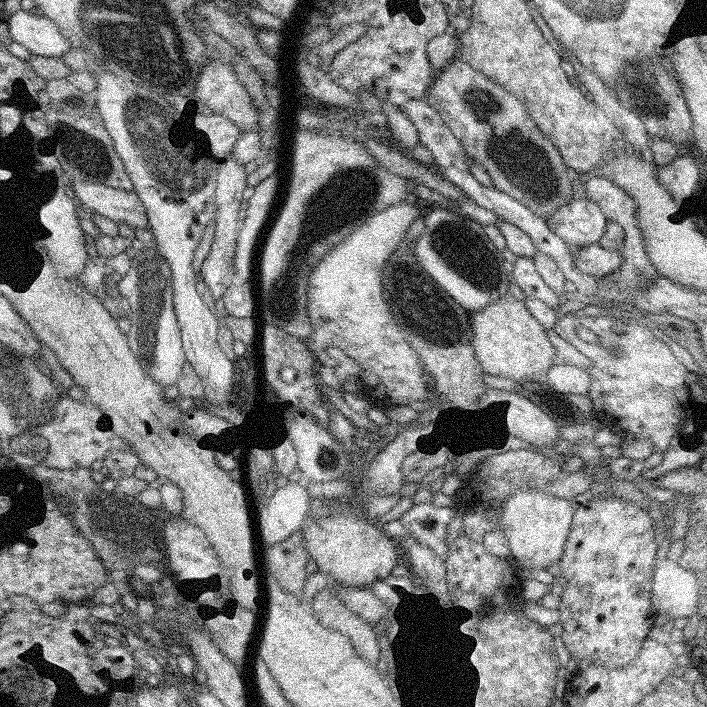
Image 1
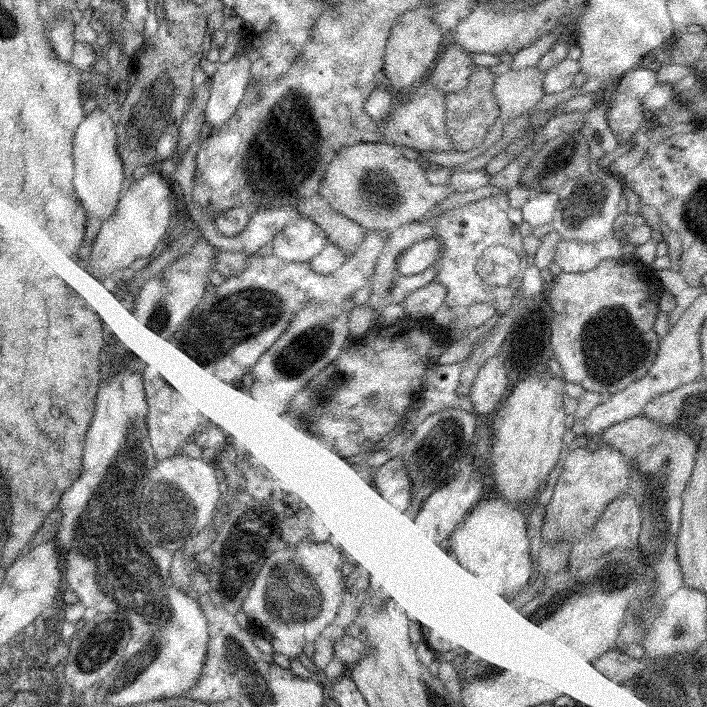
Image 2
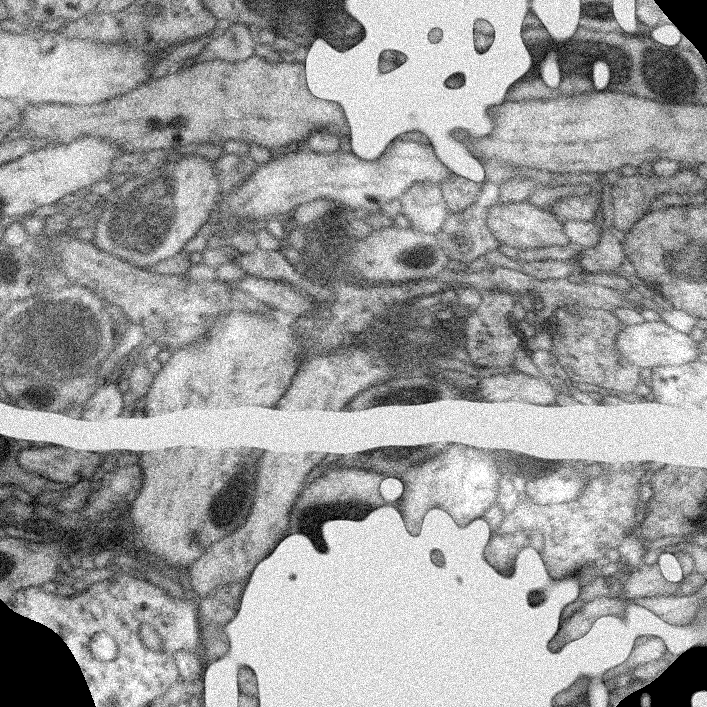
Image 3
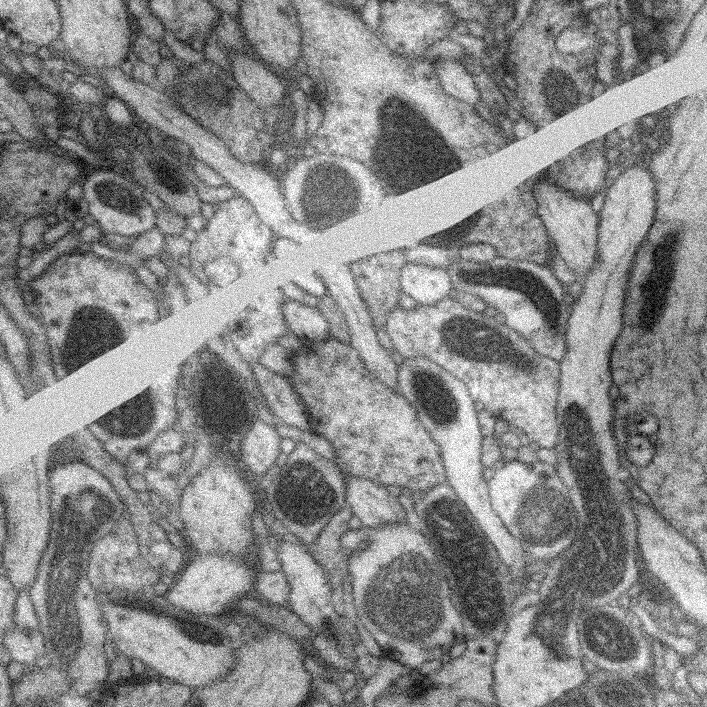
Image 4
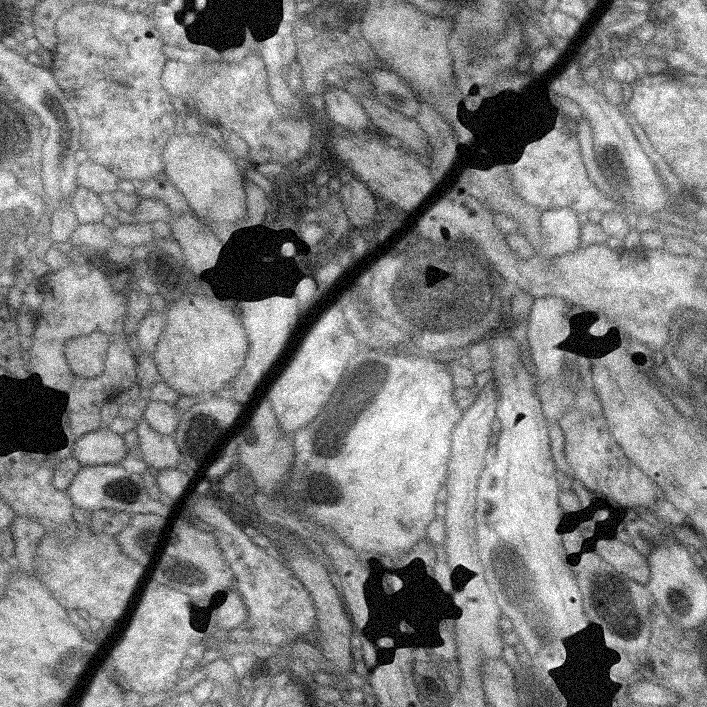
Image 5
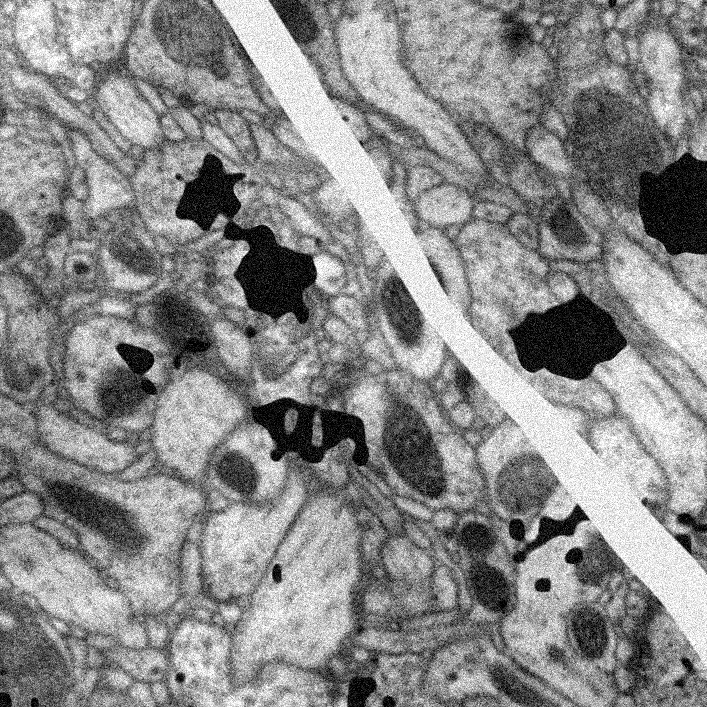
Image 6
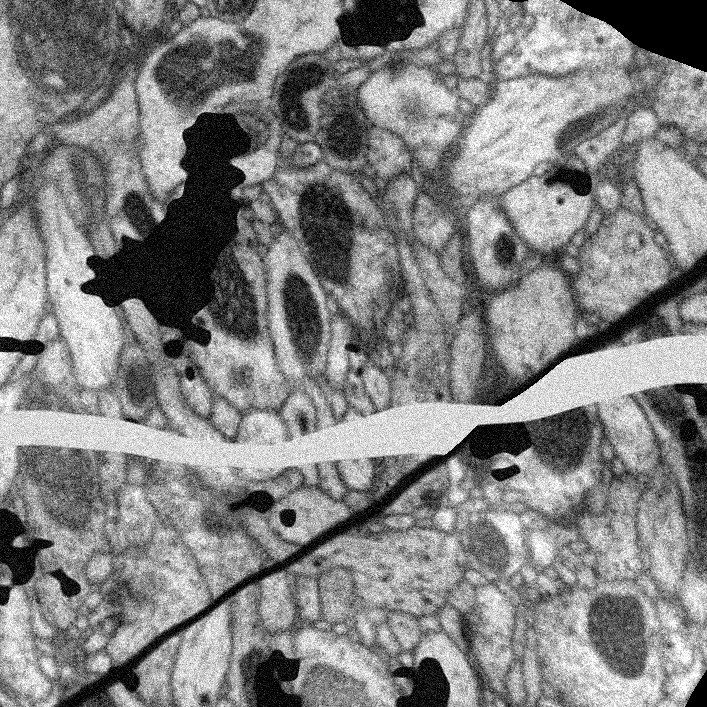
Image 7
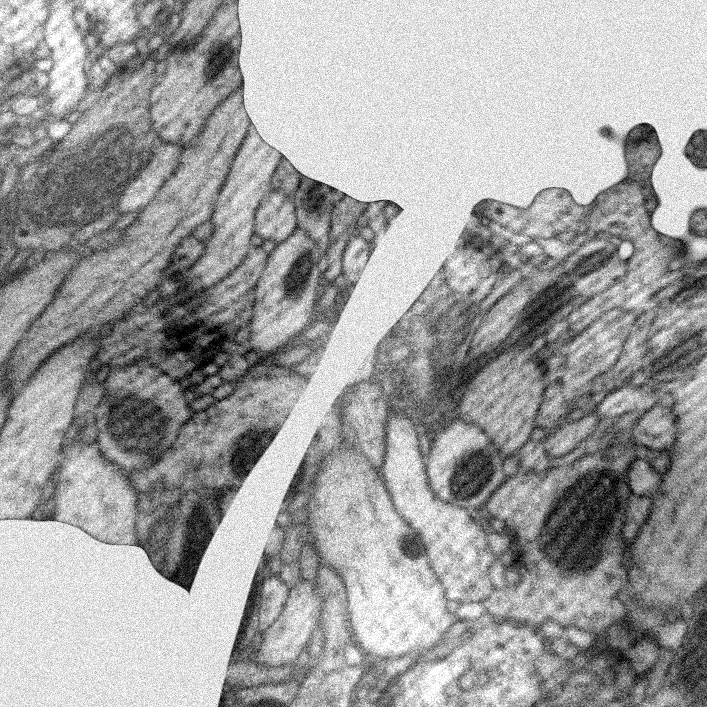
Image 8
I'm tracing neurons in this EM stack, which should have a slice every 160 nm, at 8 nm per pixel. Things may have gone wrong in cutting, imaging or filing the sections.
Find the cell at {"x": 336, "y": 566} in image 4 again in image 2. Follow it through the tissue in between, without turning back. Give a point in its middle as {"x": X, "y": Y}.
{"x": 390, "y": 477}

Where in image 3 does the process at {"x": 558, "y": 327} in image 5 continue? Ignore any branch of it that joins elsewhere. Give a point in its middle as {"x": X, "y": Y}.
{"x": 150, "y": 218}

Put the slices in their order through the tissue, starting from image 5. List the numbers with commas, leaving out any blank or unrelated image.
5, 1, 3, 8, 6, 7, 2, 4

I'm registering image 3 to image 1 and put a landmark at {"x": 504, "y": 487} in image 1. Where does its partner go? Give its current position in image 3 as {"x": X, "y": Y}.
{"x": 583, "y": 346}

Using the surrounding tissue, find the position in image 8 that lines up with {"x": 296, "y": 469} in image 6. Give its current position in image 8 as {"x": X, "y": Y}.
{"x": 409, "y": 482}

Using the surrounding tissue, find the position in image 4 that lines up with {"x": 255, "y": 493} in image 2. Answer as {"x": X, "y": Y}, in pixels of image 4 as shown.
{"x": 451, "y": 494}

